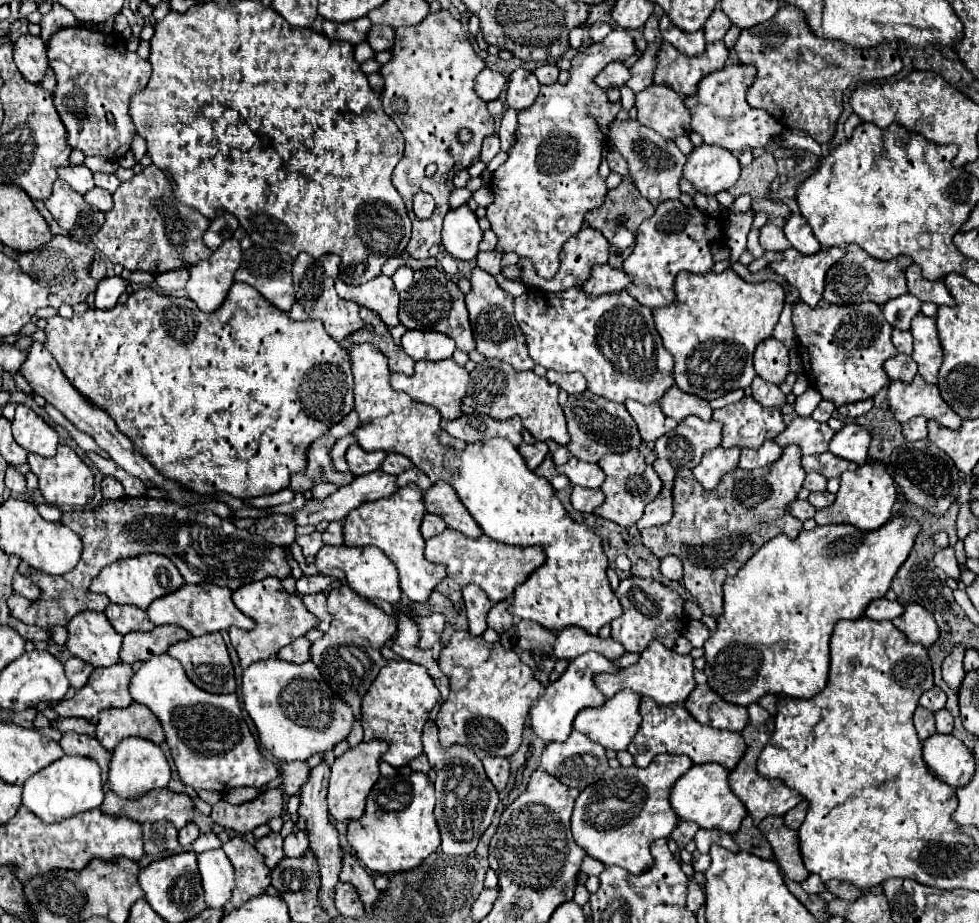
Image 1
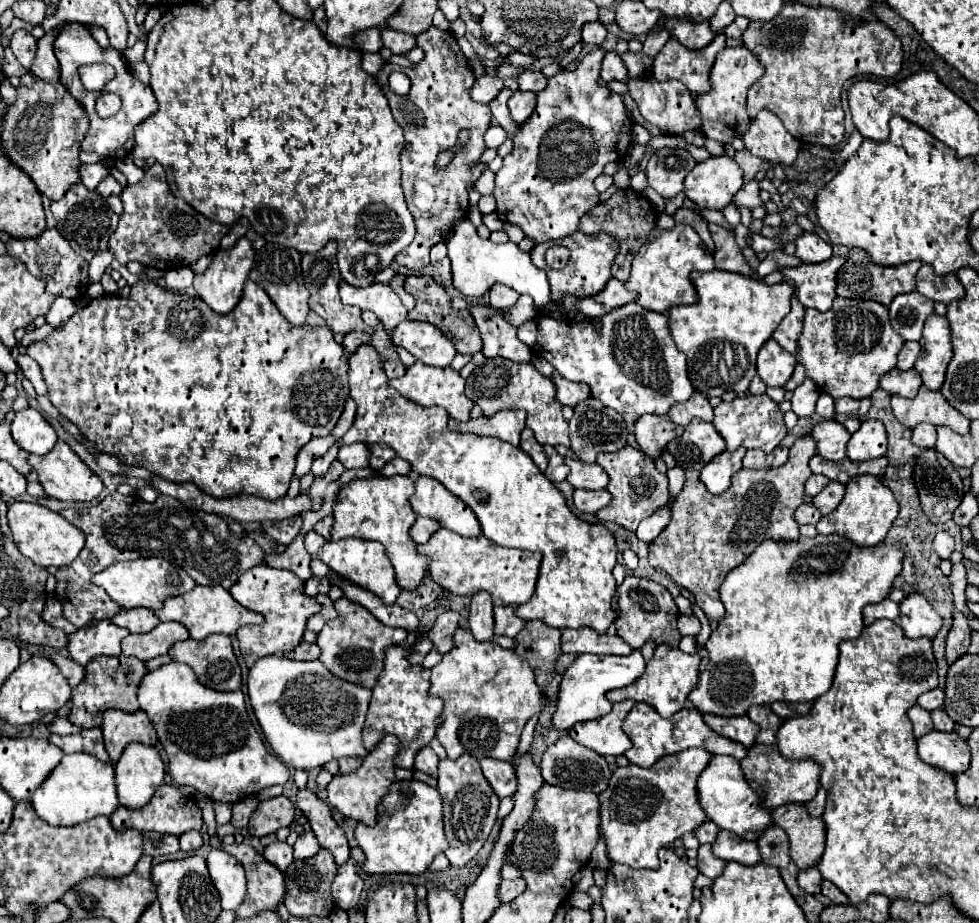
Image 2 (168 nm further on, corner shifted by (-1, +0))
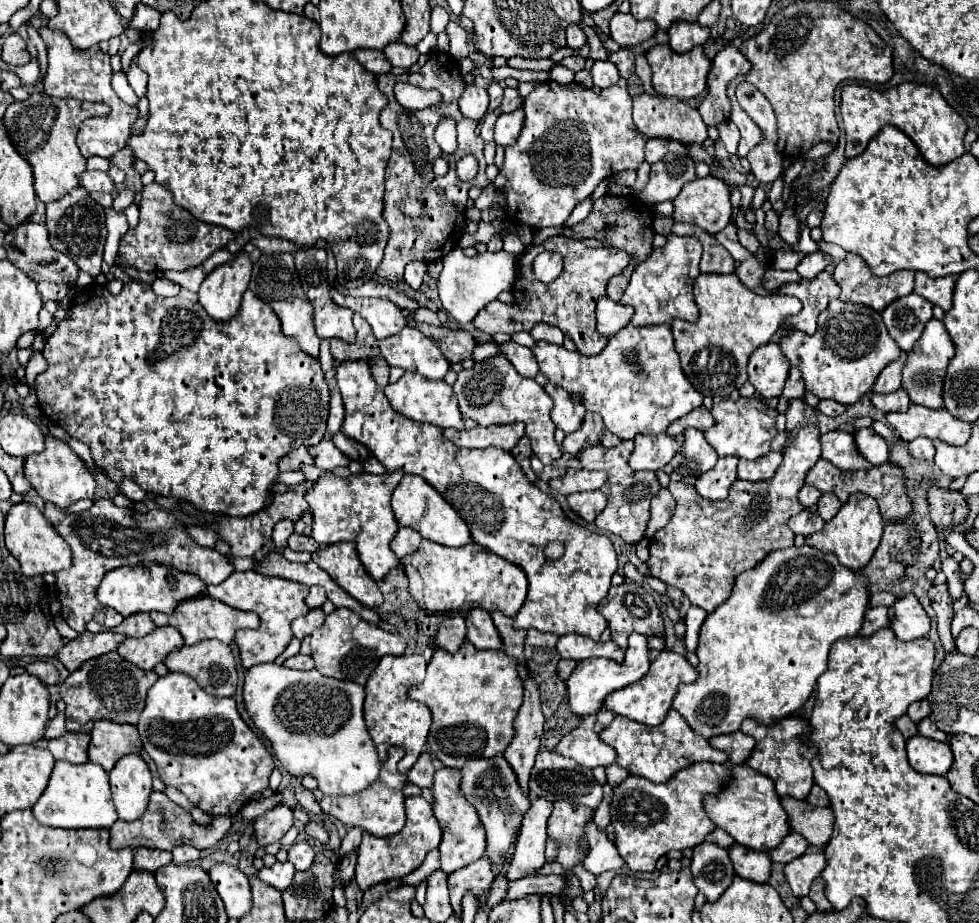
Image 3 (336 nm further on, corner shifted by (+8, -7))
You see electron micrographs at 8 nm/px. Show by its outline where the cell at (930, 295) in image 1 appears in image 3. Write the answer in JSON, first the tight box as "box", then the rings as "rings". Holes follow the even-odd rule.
{"box":[914,272,954,310],"rings":[[[916,272],[916,286],[914,292],[926,298],[930,304],[940,306],[942,310],[952,308],[952,290],[954,290],[954,276],[944,278],[930,278],[924,272]]]}

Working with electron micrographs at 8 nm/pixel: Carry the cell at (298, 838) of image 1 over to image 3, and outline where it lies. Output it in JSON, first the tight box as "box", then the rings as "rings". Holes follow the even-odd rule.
{"box":[288,840,316,870],"rings":[[[306,840],[294,842],[294,844],[290,846],[290,850],[288,850],[288,860],[296,866],[296,870],[310,868],[314,856],[316,856],[316,852],[314,852],[314,848],[312,848]]]}

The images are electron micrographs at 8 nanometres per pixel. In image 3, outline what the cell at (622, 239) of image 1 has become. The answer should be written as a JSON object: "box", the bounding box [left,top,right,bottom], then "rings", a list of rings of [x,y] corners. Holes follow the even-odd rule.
{"box":[564,194,654,300],"rings":[[[606,194],[606,196],[598,198],[598,200],[594,200],[592,212],[582,222],[578,222],[578,224],[574,224],[570,228],[564,228],[564,236],[568,236],[568,238],[596,238],[596,240],[608,242],[610,246],[620,248],[620,250],[630,254],[630,258],[632,258],[630,264],[624,268],[622,274],[614,276],[606,286],[606,296],[610,296],[612,300],[620,300],[622,292],[628,286],[630,272],[636,268],[636,264],[640,264],[652,252],[652,236],[654,236],[652,212],[650,212],[648,204],[638,200],[636,196],[612,196],[612,194]]]}

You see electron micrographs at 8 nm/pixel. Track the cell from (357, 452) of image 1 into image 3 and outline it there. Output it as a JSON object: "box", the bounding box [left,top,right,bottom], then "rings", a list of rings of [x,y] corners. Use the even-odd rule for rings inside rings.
{"box":[310,438,350,472],"rings":[[[324,438],[320,444],[312,446],[310,448],[310,454],[314,456],[316,460],[316,466],[322,470],[322,472],[330,472],[338,466],[348,466],[350,464],[350,458],[346,458],[330,438]]]}

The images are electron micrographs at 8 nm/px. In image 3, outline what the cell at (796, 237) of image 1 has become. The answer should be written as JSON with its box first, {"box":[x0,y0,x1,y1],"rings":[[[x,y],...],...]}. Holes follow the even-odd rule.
{"box":[796,252,832,278],"rings":[[[812,252],[812,254],[806,254],[804,260],[800,260],[800,264],[796,266],[796,272],[802,278],[814,278],[818,272],[826,270],[830,262],[832,262],[832,256],[824,252]]]}

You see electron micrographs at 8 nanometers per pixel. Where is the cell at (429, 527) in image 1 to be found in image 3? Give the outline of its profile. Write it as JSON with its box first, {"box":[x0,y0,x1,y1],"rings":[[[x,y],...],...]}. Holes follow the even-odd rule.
{"box":[390,526,422,558],"rings":[[[402,526],[402,528],[398,530],[398,534],[396,534],[396,538],[392,540],[390,548],[392,548],[392,552],[394,552],[394,554],[398,554],[400,558],[404,558],[406,554],[410,554],[410,552],[416,552],[416,550],[418,550],[420,540],[422,540],[422,536],[420,536],[416,530]]]}

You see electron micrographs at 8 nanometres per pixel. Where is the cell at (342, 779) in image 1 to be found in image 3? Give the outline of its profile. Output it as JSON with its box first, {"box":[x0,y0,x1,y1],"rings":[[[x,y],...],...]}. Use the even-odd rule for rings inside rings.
{"box":[320,746,406,836],"rings":[[[392,746],[388,750],[388,760],[382,764],[378,778],[364,788],[358,794],[352,796],[324,796],[320,800],[320,808],[324,810],[324,814],[340,820],[346,826],[360,826],[362,830],[374,834],[374,836],[390,836],[394,832],[400,832],[400,828],[404,826],[404,794],[402,794],[402,786],[406,784],[406,776],[400,774],[396,770],[398,760],[404,756],[404,748],[400,746]]]}

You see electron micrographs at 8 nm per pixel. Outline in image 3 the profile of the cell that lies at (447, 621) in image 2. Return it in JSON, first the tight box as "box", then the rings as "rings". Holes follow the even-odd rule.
{"box":[436,616,466,652],"rings":[[[448,616],[436,634],[436,646],[446,652],[456,652],[466,638],[466,624],[462,616]]]}

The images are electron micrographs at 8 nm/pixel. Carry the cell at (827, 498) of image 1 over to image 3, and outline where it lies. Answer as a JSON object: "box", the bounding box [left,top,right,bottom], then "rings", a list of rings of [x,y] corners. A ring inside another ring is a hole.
{"box":[816,492,842,522],"rings":[[[826,492],[826,494],[820,496],[820,500],[818,500],[816,506],[818,506],[818,514],[828,522],[828,520],[832,520],[832,518],[836,516],[836,512],[838,512],[840,506],[842,506],[842,502],[838,500],[836,494]]]}

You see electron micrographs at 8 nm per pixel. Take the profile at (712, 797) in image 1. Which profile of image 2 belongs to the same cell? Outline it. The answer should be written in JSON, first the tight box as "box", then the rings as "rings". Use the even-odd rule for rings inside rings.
{"box":[697,755,771,841],"rings":[[[715,755],[709,761],[709,765],[703,769],[697,781],[697,795],[709,821],[713,821],[721,829],[727,829],[747,841],[751,839],[757,841],[759,831],[771,827],[771,809],[763,807],[763,795],[751,789],[749,781],[745,781],[743,777],[743,769],[739,761],[733,757]]]}

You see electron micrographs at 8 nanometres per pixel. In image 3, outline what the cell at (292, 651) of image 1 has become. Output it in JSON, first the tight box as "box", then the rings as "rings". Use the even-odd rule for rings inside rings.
{"box":[284,654,314,670],"rings":[[[296,654],[292,658],[288,658],[284,662],[286,668],[294,668],[294,670],[310,670],[314,668],[314,660],[310,656],[304,656],[304,654]]]}

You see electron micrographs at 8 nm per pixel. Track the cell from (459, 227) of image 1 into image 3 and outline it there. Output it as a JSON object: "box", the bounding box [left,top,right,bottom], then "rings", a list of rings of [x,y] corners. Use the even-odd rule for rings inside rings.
{"box":[438,246,518,324],"rings":[[[460,246],[450,250],[444,258],[444,268],[438,276],[438,292],[442,308],[450,318],[458,320],[458,324],[470,324],[480,308],[488,302],[496,300],[500,292],[510,292],[518,278],[518,254],[510,254],[506,250],[500,252],[482,252],[476,256],[466,256]]]}

